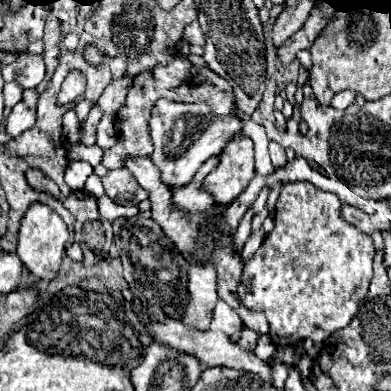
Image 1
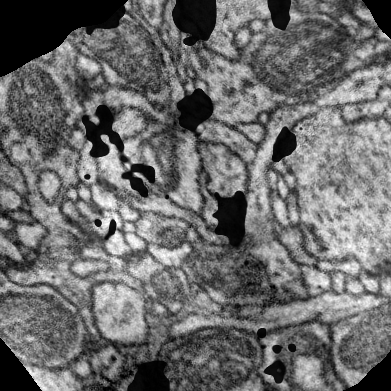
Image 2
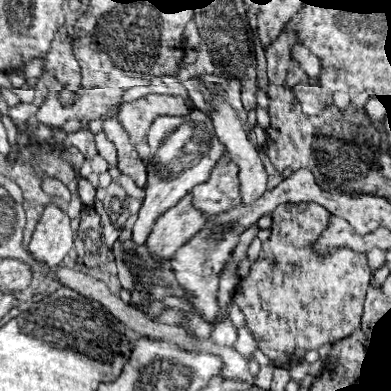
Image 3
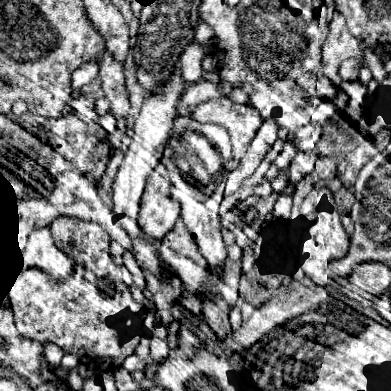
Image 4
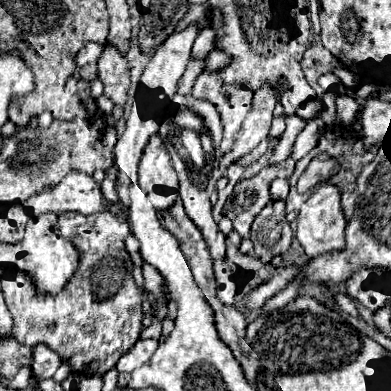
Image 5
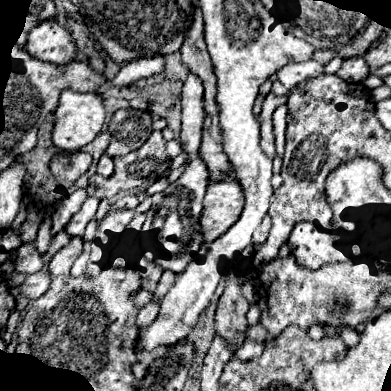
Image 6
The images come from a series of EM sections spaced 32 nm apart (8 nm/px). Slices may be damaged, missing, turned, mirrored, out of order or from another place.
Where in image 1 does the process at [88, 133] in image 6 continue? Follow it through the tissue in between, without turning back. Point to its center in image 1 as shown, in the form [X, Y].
[41, 245]

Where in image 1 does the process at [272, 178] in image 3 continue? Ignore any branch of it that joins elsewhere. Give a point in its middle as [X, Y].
[276, 155]

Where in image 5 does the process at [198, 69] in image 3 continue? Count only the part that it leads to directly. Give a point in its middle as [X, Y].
[198, 13]

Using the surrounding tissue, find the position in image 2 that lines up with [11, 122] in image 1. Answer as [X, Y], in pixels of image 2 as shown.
[26, 243]

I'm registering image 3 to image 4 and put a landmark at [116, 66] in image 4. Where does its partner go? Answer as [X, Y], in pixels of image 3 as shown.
[271, 54]

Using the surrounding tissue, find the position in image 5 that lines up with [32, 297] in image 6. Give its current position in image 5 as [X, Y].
[311, 51]

